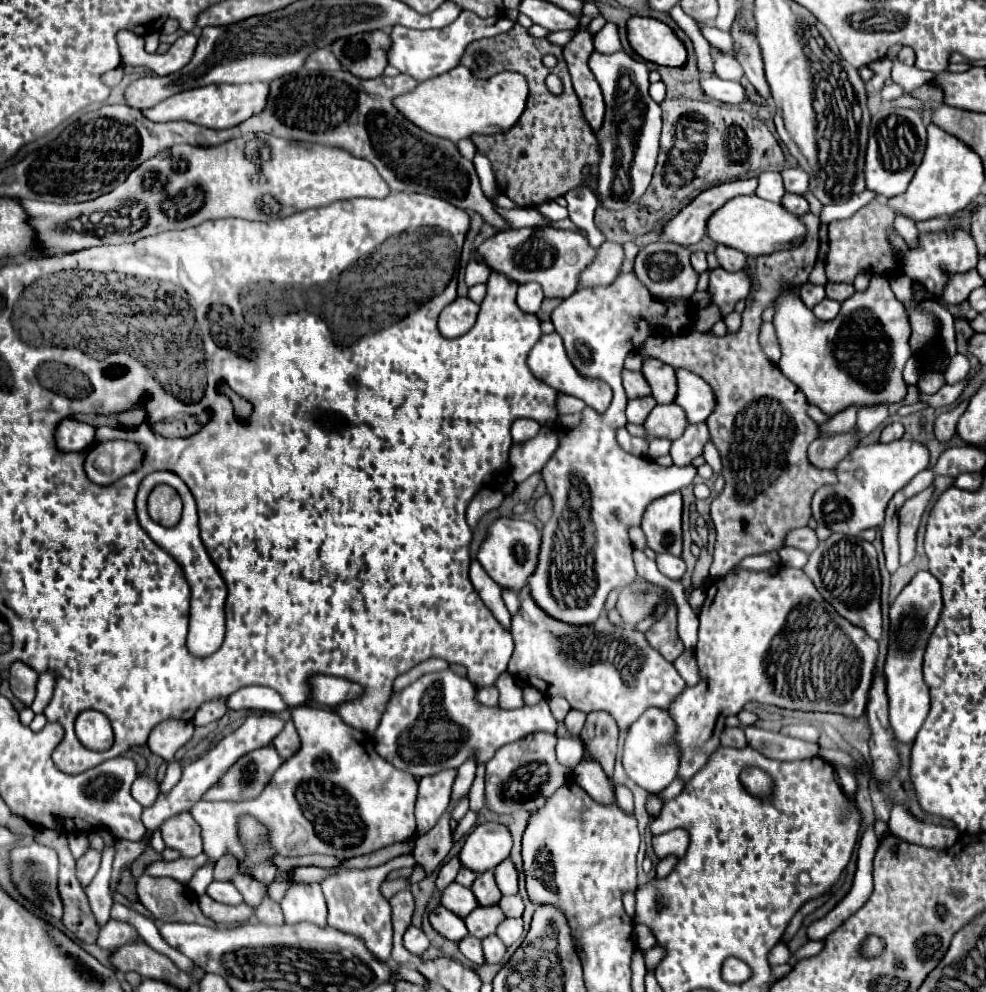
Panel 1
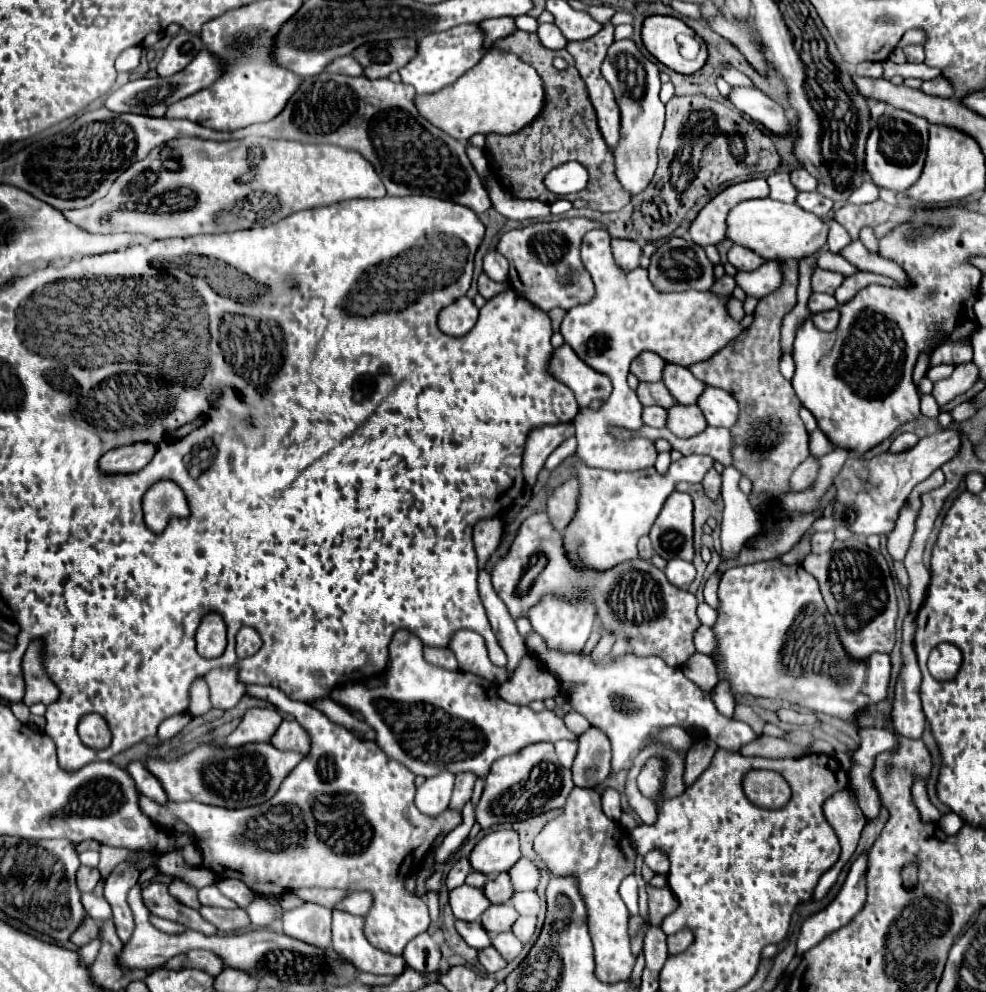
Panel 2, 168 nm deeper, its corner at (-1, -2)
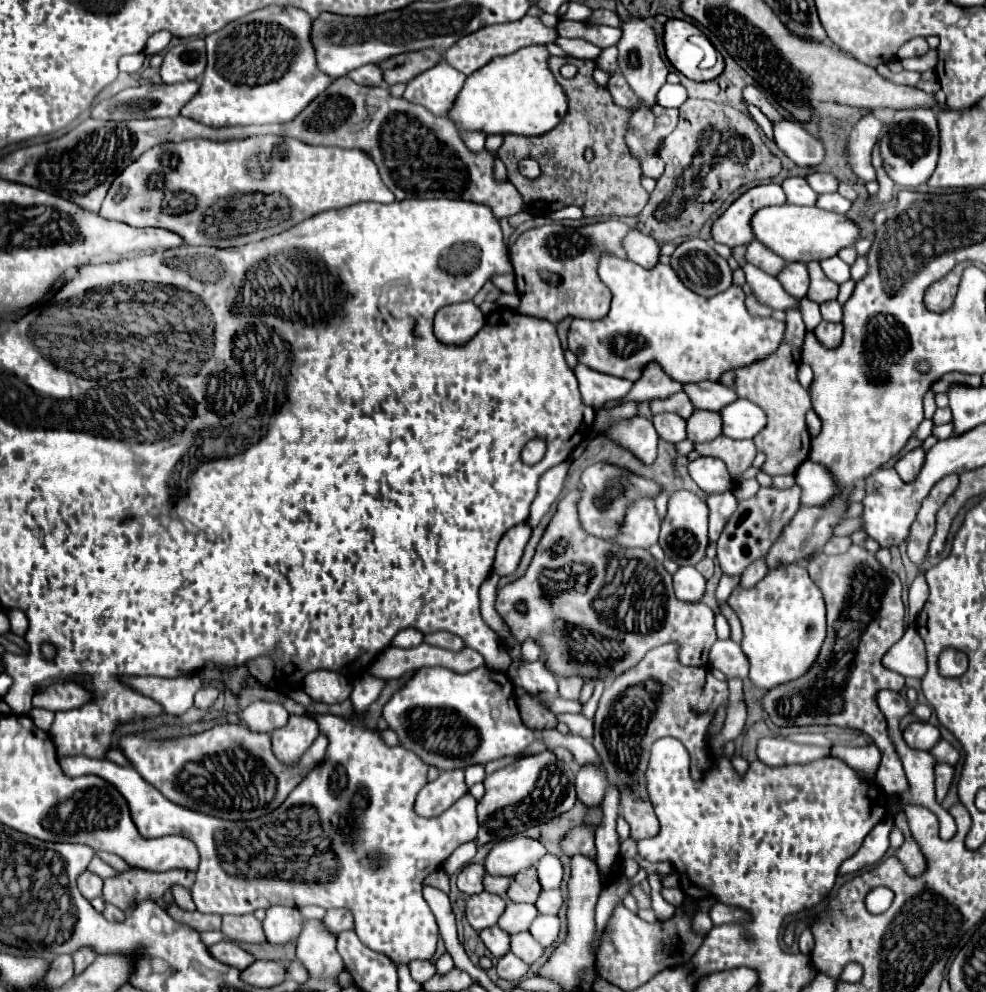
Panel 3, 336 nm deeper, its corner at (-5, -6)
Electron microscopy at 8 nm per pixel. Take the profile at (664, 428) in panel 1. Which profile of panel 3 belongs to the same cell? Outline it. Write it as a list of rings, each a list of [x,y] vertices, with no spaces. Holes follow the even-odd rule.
[[[694,410],[686,420],[686,434],[692,442],[710,442],[722,434],[722,418],[718,412]]]

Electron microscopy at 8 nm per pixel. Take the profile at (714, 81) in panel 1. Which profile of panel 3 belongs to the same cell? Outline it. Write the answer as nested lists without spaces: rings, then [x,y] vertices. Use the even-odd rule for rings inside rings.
[[[780,118],[772,122],[776,146],[798,166],[816,166],[824,158],[822,142],[810,136],[798,120]]]

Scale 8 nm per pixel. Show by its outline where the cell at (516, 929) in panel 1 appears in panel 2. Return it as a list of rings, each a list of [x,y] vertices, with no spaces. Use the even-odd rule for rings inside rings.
[[[520,916],[518,922],[512,926],[512,932],[522,940],[528,942],[536,932],[536,916]]]

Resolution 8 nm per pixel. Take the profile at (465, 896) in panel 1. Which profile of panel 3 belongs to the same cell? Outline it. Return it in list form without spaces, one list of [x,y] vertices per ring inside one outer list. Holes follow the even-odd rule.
[[[480,892],[466,900],[466,918],[474,930],[490,928],[498,922],[504,908],[506,908],[506,902],[502,896]]]

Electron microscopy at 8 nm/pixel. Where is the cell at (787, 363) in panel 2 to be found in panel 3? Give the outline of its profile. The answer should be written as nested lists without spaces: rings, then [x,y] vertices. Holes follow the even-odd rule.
[[[800,363],[800,366],[798,366],[797,378],[799,383],[806,388],[806,390],[809,390],[813,380],[813,372],[810,366]]]

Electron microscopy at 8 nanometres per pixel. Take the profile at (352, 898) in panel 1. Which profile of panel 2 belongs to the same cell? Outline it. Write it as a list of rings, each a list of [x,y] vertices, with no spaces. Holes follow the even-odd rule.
[[[334,910],[332,922],[334,952],[352,964],[358,972],[372,972],[378,976],[400,976],[406,968],[402,956],[386,954],[374,948],[362,934],[362,918]]]

